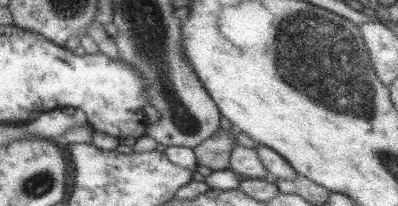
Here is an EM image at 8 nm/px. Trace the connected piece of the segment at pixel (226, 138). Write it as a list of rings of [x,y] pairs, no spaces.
[[[218,129],[210,138],[193,148],[197,164],[213,171],[228,169],[231,150],[236,143],[236,133]]]

